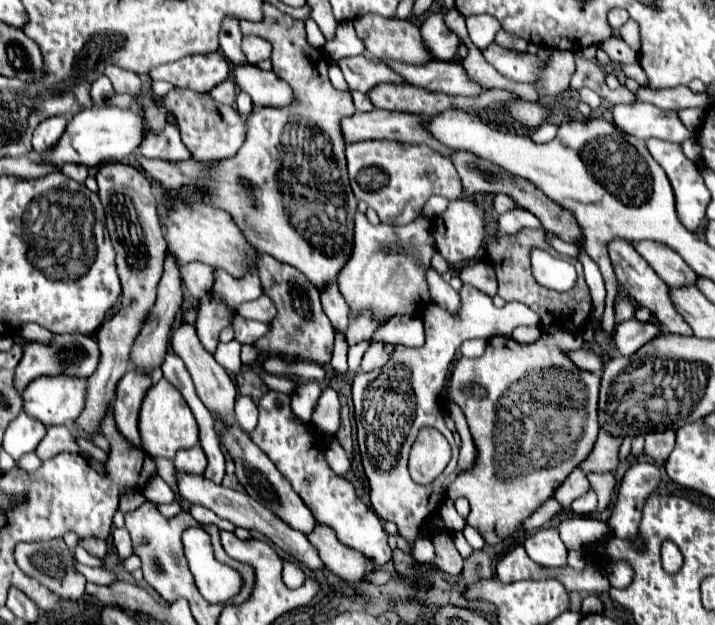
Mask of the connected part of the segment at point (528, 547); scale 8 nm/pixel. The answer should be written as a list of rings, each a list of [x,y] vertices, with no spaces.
[[[553,526],[539,528],[535,534],[527,536],[523,546],[528,556],[545,568],[567,564],[567,546]]]

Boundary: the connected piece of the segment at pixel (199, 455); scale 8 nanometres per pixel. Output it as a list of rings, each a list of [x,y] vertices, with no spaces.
[[[193,446],[189,450],[179,450],[175,456],[175,466],[179,472],[187,474],[203,474],[207,466],[207,458],[201,450],[201,446]]]

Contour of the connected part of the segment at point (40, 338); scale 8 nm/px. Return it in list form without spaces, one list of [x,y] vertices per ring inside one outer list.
[[[27,324],[27,326],[19,328],[19,336],[23,336],[29,342],[45,342],[51,338],[51,332],[41,328],[39,324]]]

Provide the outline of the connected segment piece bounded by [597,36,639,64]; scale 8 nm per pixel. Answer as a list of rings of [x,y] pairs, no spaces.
[[[611,36],[607,40],[603,40],[601,44],[597,44],[601,50],[607,52],[607,56],[613,60],[613,62],[619,62],[619,64],[637,64],[637,58],[639,54],[635,50],[631,50],[619,36]]]

